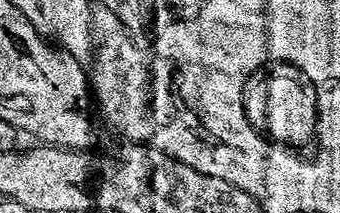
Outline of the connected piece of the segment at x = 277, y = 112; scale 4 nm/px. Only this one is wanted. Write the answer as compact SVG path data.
M288 59L263 61L245 74L239 93L245 93L249 127L253 129L255 137L262 139L268 146L286 151L295 159L313 159L313 131L321 125L323 116L319 92L301 66Z

